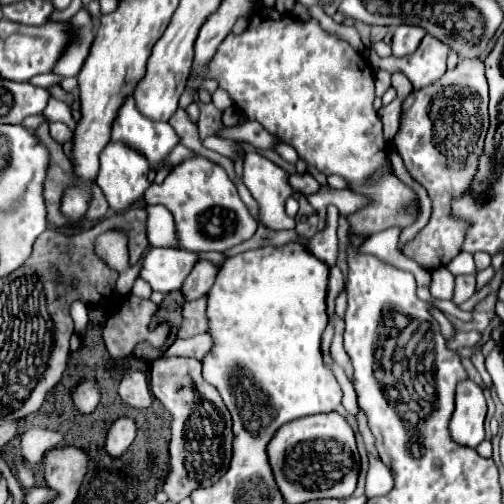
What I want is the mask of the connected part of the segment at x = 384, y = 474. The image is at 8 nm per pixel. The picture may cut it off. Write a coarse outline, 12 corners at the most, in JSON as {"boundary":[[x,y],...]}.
{"boundary":[[368,452],[366,496],[388,494],[394,486],[390,468]]}

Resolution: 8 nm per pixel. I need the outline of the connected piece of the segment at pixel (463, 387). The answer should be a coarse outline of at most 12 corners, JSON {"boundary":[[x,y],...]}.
{"boundary":[[464,380],[450,418],[454,442],[476,448],[484,440],[482,388]]}

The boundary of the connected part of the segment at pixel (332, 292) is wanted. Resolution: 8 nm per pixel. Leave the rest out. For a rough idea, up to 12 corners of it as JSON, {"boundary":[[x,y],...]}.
{"boundary":[[338,266],[330,268],[328,316],[334,312],[334,298],[344,288],[344,276]]}

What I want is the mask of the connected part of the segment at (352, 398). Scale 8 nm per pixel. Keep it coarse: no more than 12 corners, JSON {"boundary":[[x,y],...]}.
{"boundary":[[335,362],[332,369],[343,392],[342,404],[352,418],[358,418],[353,385]]}

